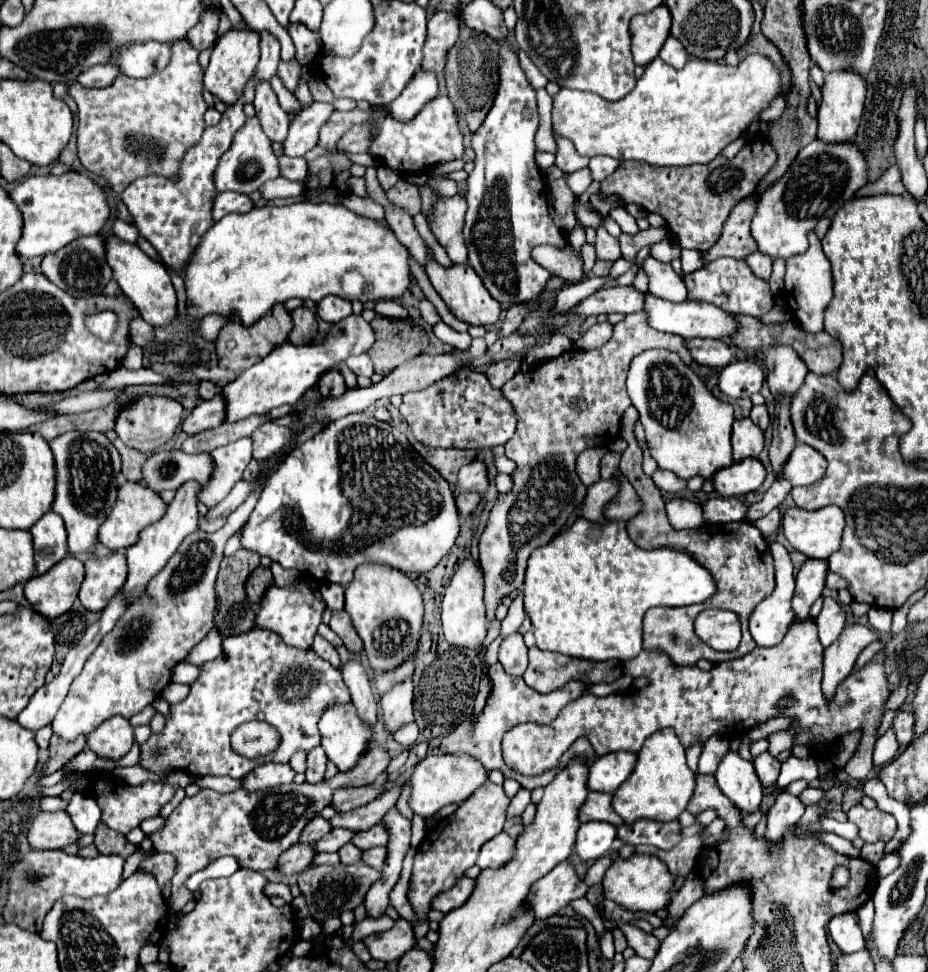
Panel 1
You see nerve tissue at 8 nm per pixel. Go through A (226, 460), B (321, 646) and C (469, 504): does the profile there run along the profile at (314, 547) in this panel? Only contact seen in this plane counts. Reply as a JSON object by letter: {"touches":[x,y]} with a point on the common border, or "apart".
{"A":"apart","B":"apart","C":{"touches":[457,508]}}

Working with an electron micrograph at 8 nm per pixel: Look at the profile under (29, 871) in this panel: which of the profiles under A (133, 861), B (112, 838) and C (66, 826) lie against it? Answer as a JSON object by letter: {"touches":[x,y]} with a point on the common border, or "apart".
{"A":{"touches":[123,869]},"B":{"touches":[113,853]},"C":{"touches":[48,849]}}

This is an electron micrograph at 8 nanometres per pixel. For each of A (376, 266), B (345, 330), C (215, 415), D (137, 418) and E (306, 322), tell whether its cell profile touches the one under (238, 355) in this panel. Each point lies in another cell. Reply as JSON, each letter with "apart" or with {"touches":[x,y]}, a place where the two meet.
{"A":{"touches":[257,320]},"B":{"touches":[262,357]},"C":"apart","D":"apart","E":{"touches":[292,325]}}

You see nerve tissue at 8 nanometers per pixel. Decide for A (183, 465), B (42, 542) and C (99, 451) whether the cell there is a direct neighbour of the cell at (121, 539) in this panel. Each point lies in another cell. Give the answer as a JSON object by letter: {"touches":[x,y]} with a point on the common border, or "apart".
{"A":{"touches":[149,487]},"B":"apart","C":{"touches":[108,513]}}

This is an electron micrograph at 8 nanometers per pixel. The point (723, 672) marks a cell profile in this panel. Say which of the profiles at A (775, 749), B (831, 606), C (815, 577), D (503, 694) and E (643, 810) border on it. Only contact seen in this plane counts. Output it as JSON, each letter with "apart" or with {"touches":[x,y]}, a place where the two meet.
{"A":{"touches":[796,734]},"B":{"touches":[817,634]},"C":{"touches":[803,621]},"D":{"touches":[544,725]},"E":{"touches":[661,730]}}

